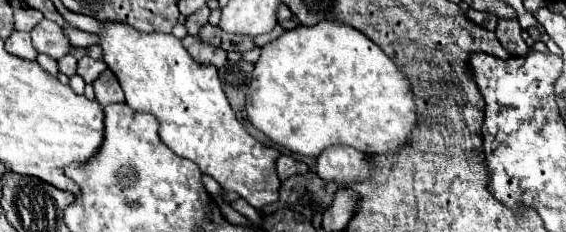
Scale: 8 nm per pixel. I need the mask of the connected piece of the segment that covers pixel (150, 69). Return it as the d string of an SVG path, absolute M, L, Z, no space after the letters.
M102 23L102 25L104 25L104 31L100 33L100 47L104 49L104 63L114 71L114 75L116 75L118 81L120 81L120 85L124 87L126 103L128 103L134 111L148 111L148 113L152 113L152 115L158 117L158 121L160 121L160 139L162 139L176 155L194 161L194 163L200 167L202 173L214 177L214 179L222 185L224 191L234 191L234 193L238 193L238 195L240 195L242 199L246 199L254 209L262 211L262 207L266 207L268 203L274 203L274 201L278 199L278 189L280 189L280 185L282 185L282 181L280 181L278 175L276 175L276 163L274 163L274 161L280 157L280 153L278 153L276 149L272 149L272 147L264 147L262 143L258 143L254 137L248 135L248 131L244 129L244 125L238 123L238 119L236 119L236 115L234 115L234 111L232 111L232 107L230 107L230 103L228 103L228 99L226 99L226 95L224 95L224 91L222 91L222 83L220 83L220 79L218 79L216 67L212 67L212 65L198 65L198 63L190 57L190 53L184 49L182 41L176 39L174 35L166 35L166 33L142 33L142 31L136 31L134 27L124 25L124 23Z

